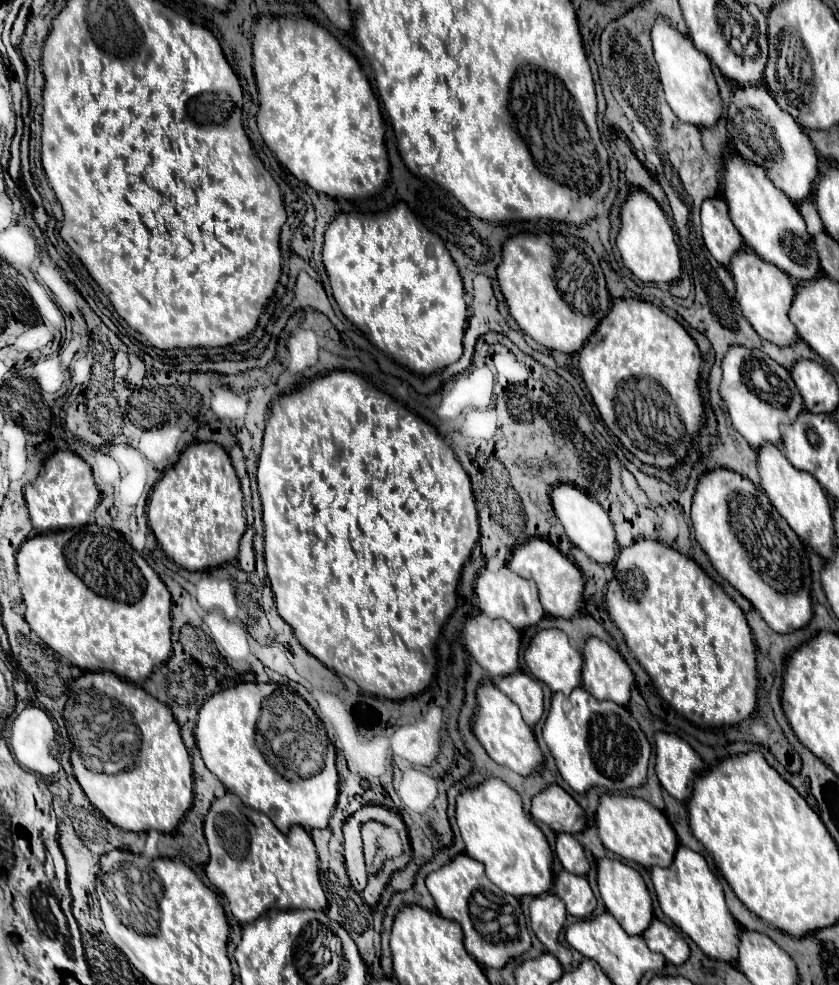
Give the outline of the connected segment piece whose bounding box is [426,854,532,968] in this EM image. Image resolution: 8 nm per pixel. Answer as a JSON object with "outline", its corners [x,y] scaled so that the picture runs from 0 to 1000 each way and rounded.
{"outline":[[[546,867],[527,881],[513,885],[508,899],[524,928],[534,934],[544,934],[551,940],[553,960],[558,969],[574,981],[598,983],[608,973],[615,973],[632,962],[634,956],[617,914],[601,908],[579,891],[574,875],[558,871],[555,867]]]}

